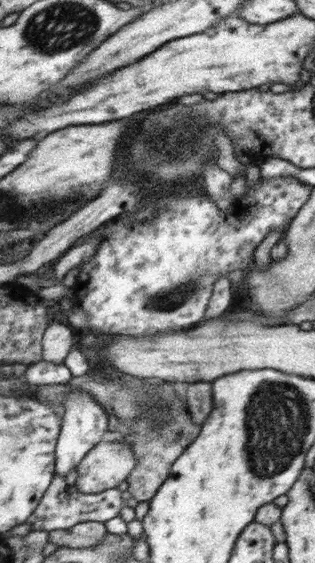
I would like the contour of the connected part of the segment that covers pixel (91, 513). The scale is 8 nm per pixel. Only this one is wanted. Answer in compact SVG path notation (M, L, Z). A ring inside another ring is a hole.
M57 474L46 498L42 500L34 517L27 524L33 526L35 531L51 532L71 529L83 522L109 522L113 518L121 517L121 512L126 507L125 500L119 488L101 493L83 493L79 486L69 485L65 476Z

